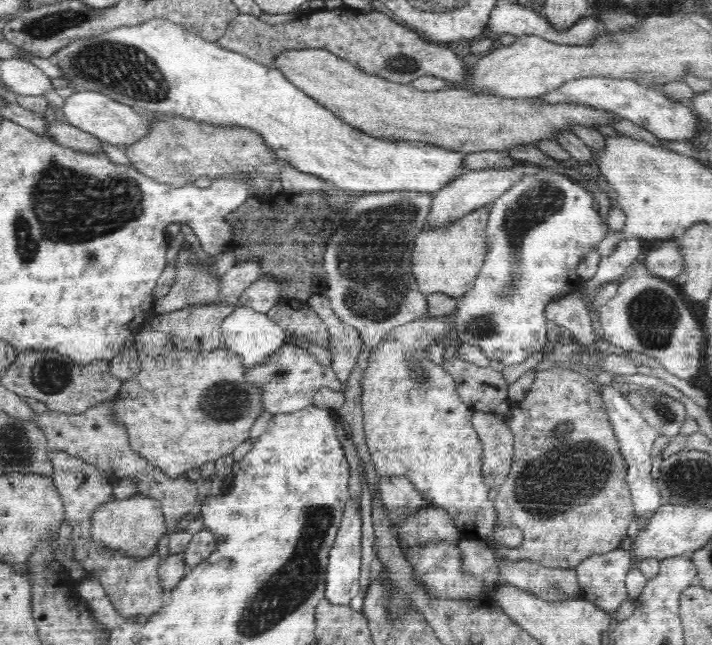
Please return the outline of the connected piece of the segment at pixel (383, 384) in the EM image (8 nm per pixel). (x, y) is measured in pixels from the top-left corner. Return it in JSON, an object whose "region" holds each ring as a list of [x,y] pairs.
{"region":[[[427,316],[394,328],[386,340],[372,347],[369,363],[366,362],[366,368],[362,370],[360,392],[365,441],[379,476],[408,477],[431,506],[446,509],[450,513],[450,519],[462,539],[481,542],[484,546],[496,542],[507,548],[519,548],[523,544],[522,531],[510,525],[498,525],[494,501],[488,499],[490,488],[485,485],[481,471],[483,446],[471,423],[474,411],[461,401],[452,376],[442,365],[432,362],[428,357],[427,349],[451,330],[449,317]]]}

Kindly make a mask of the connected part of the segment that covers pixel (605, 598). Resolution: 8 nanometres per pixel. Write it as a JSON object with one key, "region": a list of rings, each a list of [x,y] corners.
{"region":[[[621,548],[586,558],[576,568],[582,599],[614,615],[628,600],[625,578],[633,566],[629,550]]]}

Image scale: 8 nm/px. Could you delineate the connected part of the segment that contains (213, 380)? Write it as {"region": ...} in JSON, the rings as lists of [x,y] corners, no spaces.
{"region":[[[145,324],[140,328],[139,332],[135,334],[134,343],[139,352],[140,370],[132,378],[122,383],[120,392],[113,399],[113,418],[125,424],[129,436],[129,445],[136,454],[151,461],[154,466],[162,469],[170,478],[178,478],[185,476],[188,470],[199,468],[199,466],[202,466],[205,462],[216,461],[221,456],[232,454],[233,450],[238,445],[241,445],[244,441],[249,439],[252,424],[254,424],[254,421],[262,414],[262,391],[260,391],[256,385],[252,385],[252,383],[246,381],[246,367],[237,354],[234,354],[234,352],[224,346],[218,347],[216,350],[210,352],[179,349],[172,344],[171,338],[167,334],[152,329],[152,326],[149,324]]]}

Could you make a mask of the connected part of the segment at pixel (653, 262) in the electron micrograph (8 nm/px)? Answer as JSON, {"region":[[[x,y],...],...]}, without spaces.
{"region":[[[676,240],[663,241],[654,250],[648,249],[642,256],[646,272],[664,280],[676,281],[683,273],[684,257]]]}

